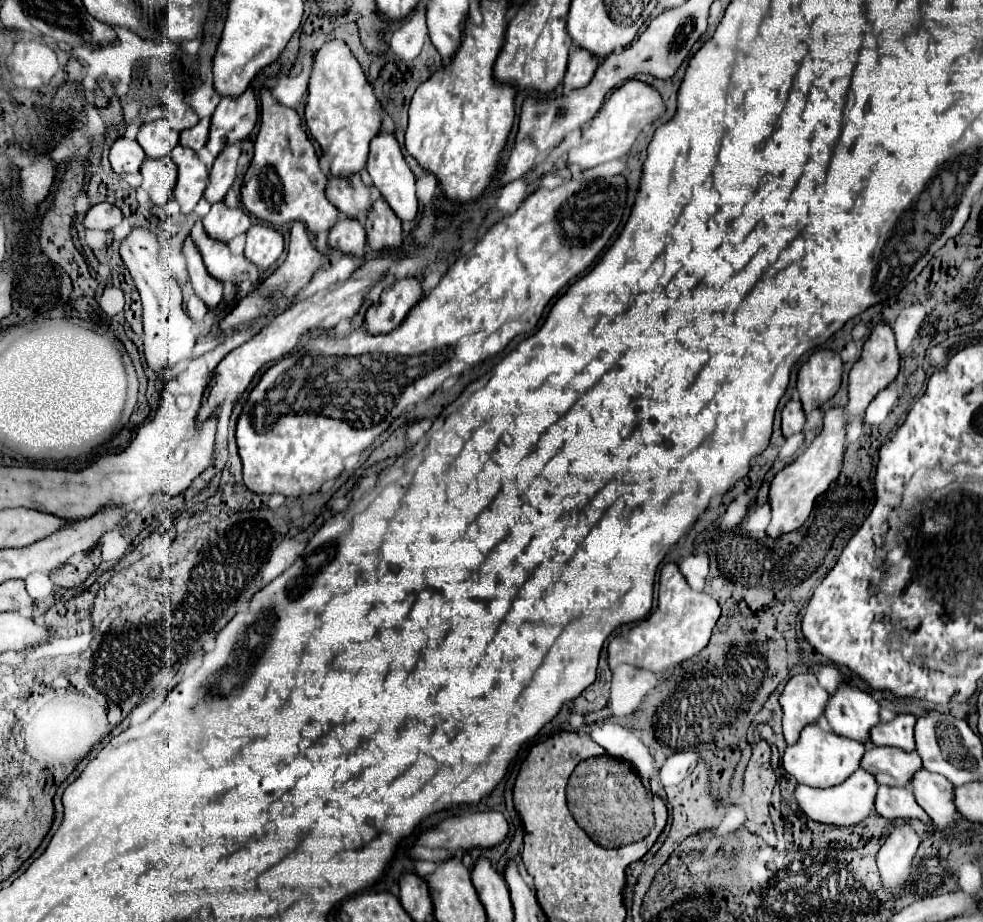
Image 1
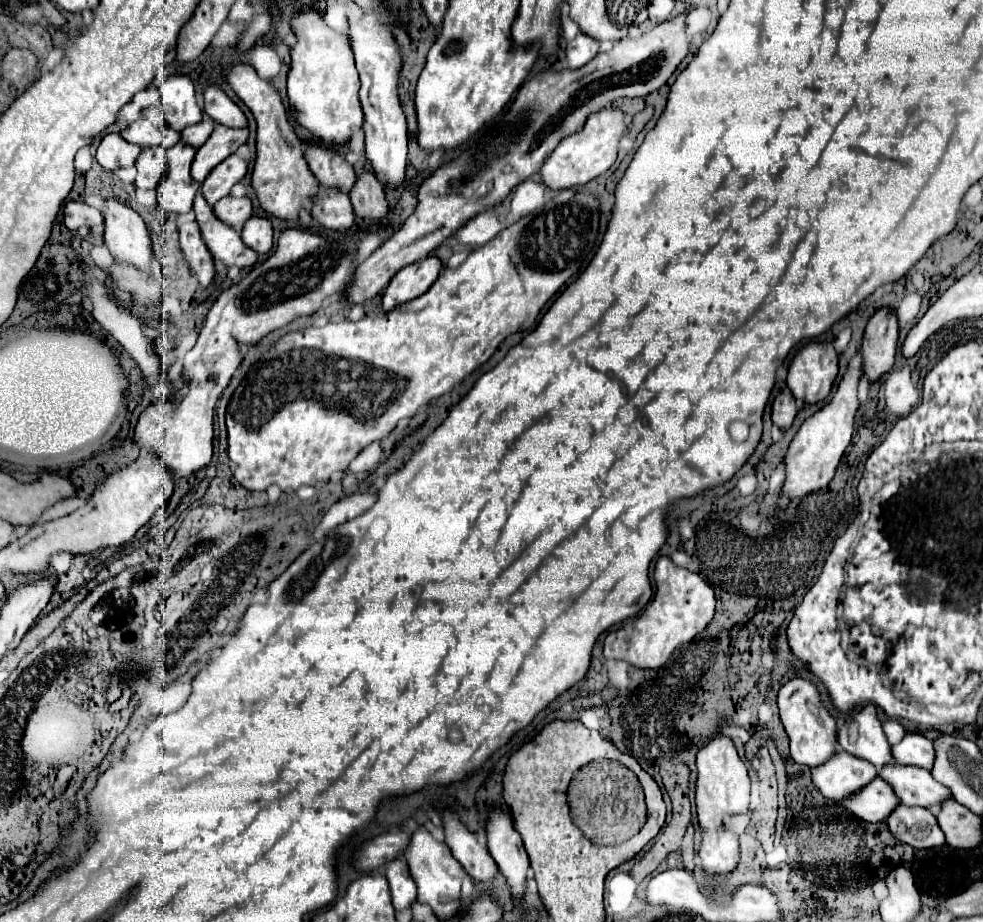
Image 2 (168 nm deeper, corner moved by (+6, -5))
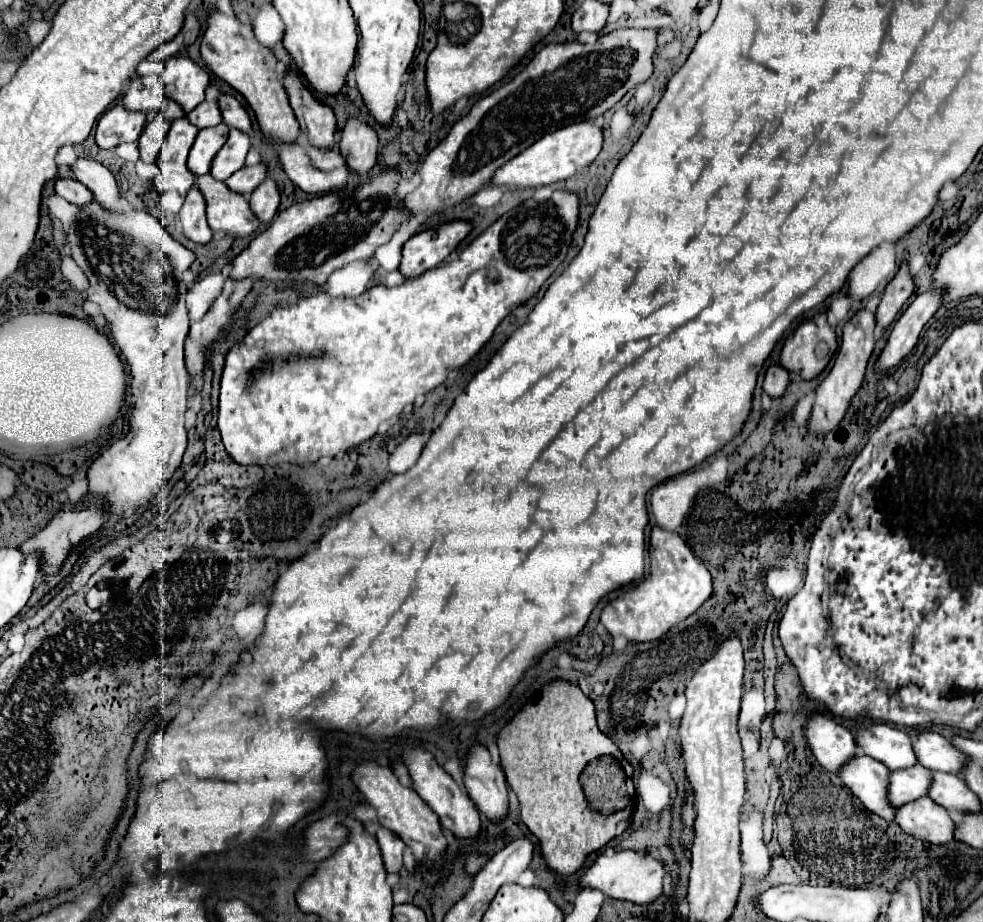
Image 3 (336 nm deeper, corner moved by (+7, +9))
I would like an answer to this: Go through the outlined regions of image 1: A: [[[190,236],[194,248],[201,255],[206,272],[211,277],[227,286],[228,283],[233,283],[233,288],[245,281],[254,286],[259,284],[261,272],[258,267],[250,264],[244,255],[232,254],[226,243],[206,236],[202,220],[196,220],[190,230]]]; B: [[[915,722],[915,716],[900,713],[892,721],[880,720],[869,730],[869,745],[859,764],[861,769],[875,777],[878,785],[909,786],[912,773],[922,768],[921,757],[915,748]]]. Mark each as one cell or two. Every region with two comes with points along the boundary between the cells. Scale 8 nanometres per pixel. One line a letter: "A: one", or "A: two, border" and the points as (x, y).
A: one
B: two, border (869, 745), (897, 746), (905, 750), (915, 750)

